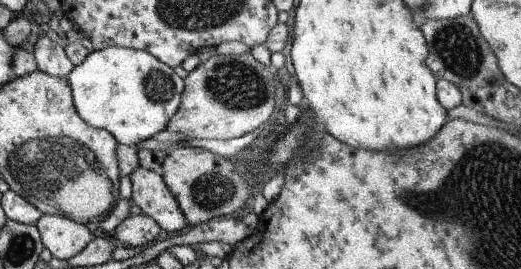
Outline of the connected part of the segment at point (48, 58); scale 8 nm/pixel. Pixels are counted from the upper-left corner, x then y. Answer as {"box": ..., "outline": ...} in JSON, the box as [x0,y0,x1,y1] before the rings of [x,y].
{"box":[32,36,74,79],"outline":[[[47,36],[37,38],[33,44],[32,53],[36,68],[49,76],[65,79],[74,66],[67,58],[64,48]]]}

